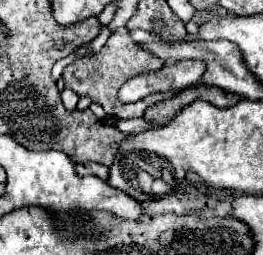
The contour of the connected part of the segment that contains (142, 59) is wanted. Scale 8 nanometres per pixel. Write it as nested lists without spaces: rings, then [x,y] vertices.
[[[118,28],[106,42],[104,46],[104,56],[92,56],[92,58],[80,58],[76,60],[70,70],[64,68],[64,82],[66,88],[74,90],[78,96],[90,96],[92,102],[98,102],[108,116],[116,116],[116,118],[140,118],[144,116],[144,110],[156,102],[156,96],[148,96],[146,102],[136,102],[136,104],[122,104],[118,100],[118,88],[132,76],[136,74],[146,74],[152,70],[160,70],[162,68],[162,60],[144,52],[136,42],[132,42],[130,34],[126,28]]]

